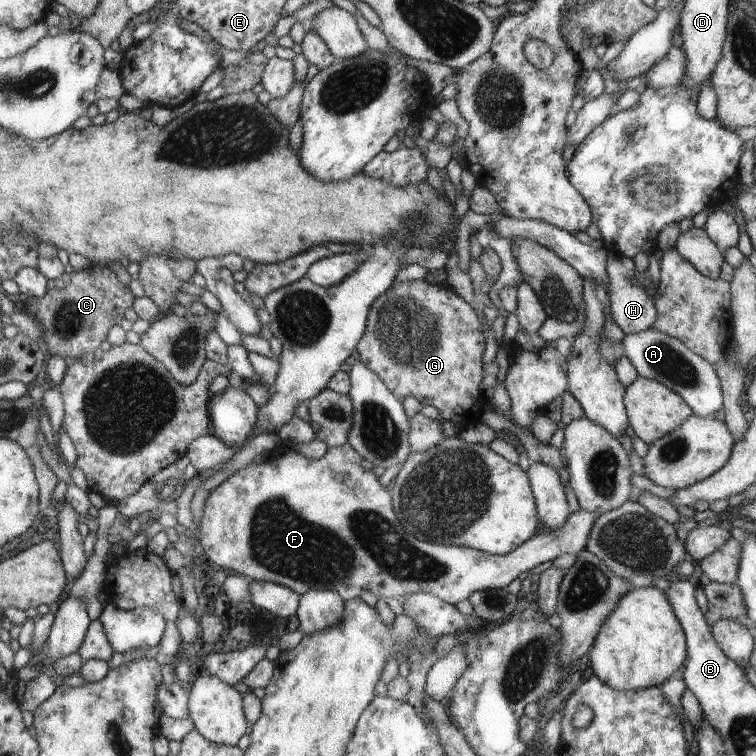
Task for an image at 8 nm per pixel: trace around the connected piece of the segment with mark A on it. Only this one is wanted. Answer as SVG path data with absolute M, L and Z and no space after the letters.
M650 329L640 333L631 333L625 336L621 343L624 355L632 362L639 377L653 379L672 389L693 410L696 417L712 419L719 417L724 410L724 387L715 366L704 358L697 356L680 340L667 336L665 333Z

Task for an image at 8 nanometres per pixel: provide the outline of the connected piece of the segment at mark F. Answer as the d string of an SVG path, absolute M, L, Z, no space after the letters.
M347 443L328 447L320 460L305 458L293 449L278 456L268 456L262 464L250 463L245 469L238 470L214 488L206 500L198 528L198 542L208 557L207 561L211 560L220 568L244 576L251 582L280 584L299 596L312 590L335 591L345 602L360 598L363 590L370 590L385 599L403 599L424 592L455 606L469 599L474 592L507 588L520 573L563 554L577 554L587 549L590 532L599 518L597 513L581 508L570 514L560 528L544 529L506 555L490 555L469 547L428 543L417 540L401 525L400 518L392 510L390 492L380 484L374 470L363 468L363 462L361 454Z

